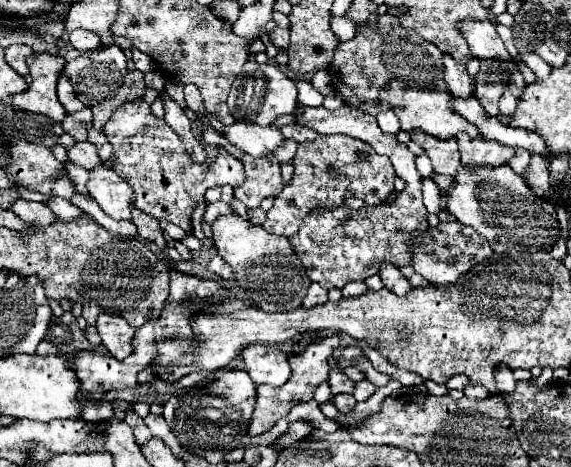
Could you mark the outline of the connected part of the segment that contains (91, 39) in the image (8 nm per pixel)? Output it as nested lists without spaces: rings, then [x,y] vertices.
[[[74,30],[74,32],[70,32],[68,42],[72,44],[72,48],[86,52],[86,50],[94,50],[100,46],[100,36],[90,30]]]

